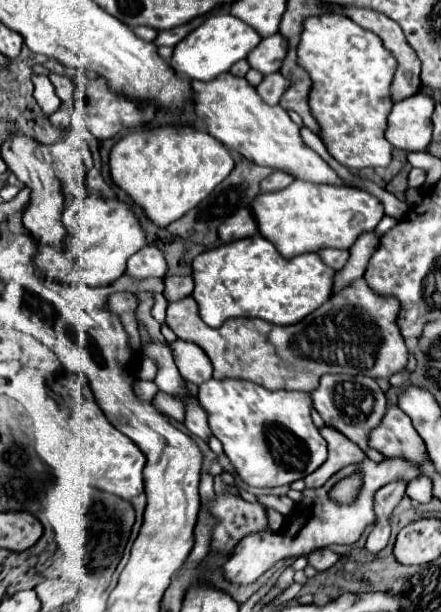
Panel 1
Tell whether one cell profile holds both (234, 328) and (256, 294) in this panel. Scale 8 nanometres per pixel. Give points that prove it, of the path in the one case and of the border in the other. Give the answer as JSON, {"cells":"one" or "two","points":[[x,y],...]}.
{"cells":"two","points":[[191,296],[197,302],[199,317],[212,328],[219,328],[227,319],[232,318],[261,318],[263,321],[276,326],[295,326],[305,319]]}

